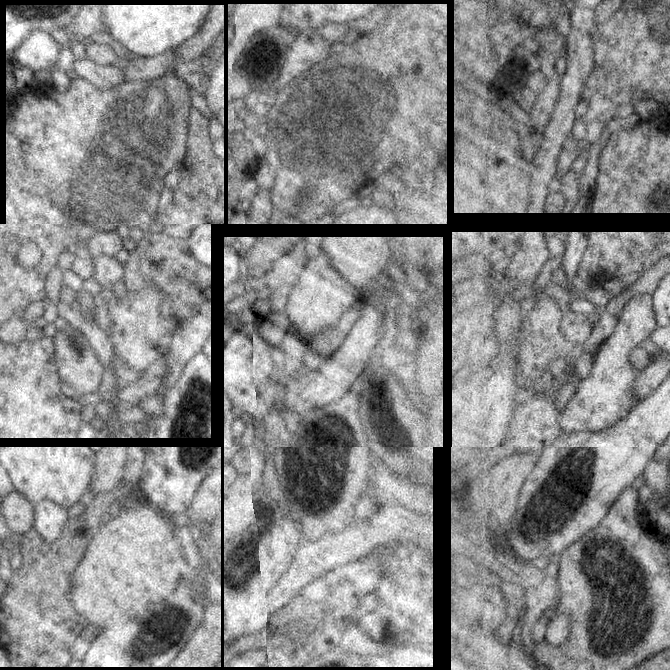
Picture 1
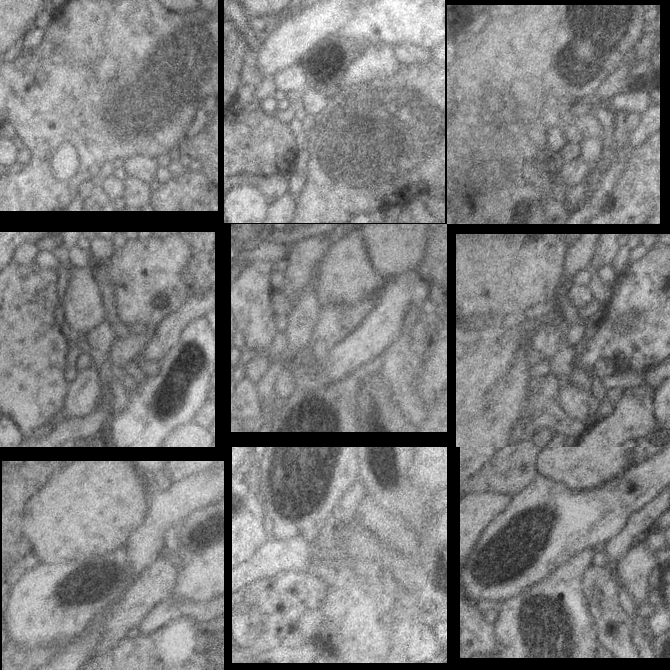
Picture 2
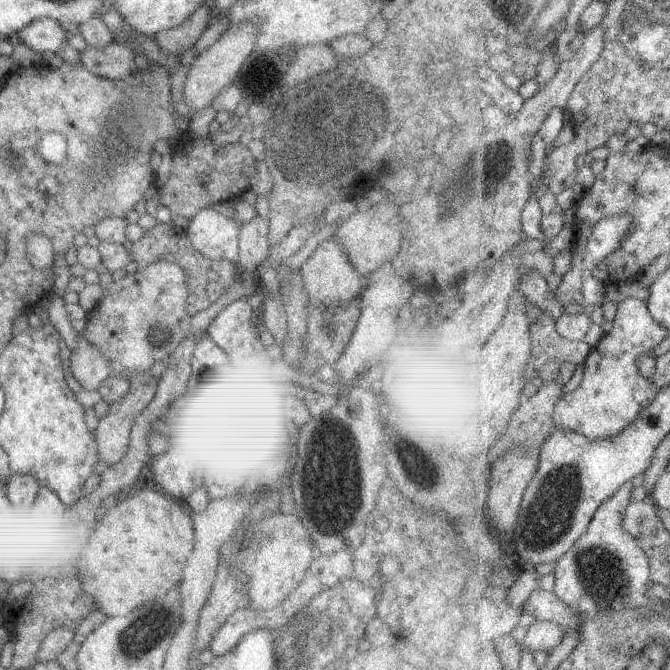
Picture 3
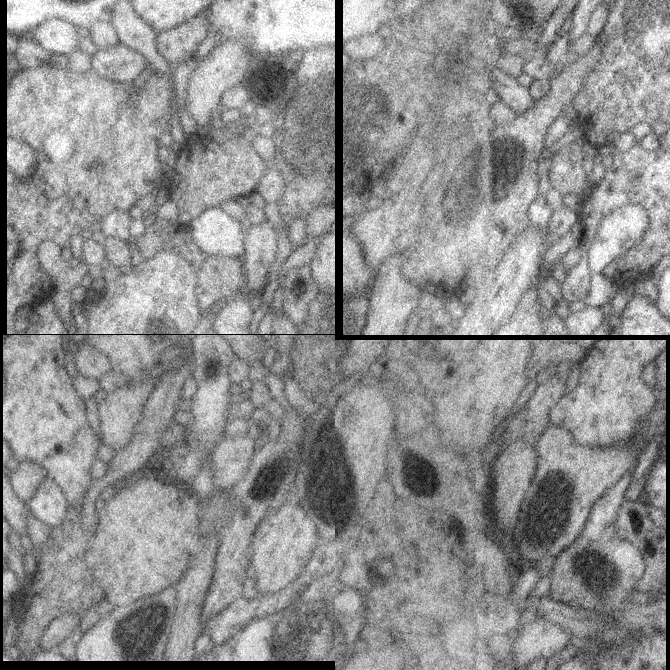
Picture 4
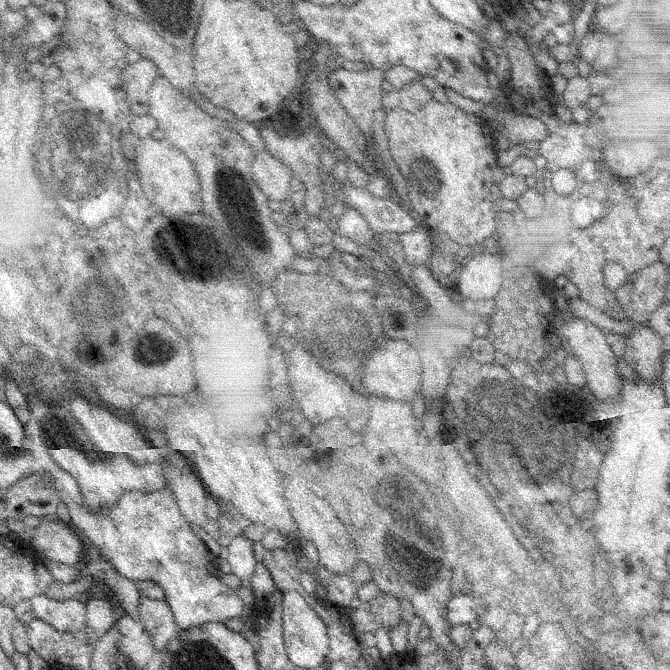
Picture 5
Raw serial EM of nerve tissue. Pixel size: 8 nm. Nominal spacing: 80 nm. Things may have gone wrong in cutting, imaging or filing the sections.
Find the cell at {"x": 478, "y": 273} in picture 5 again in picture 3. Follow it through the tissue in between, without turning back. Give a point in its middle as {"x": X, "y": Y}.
{"x": 211, "y": 234}

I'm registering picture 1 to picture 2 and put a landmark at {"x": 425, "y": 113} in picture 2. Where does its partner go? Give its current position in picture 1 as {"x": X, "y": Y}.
{"x": 371, "y": 85}

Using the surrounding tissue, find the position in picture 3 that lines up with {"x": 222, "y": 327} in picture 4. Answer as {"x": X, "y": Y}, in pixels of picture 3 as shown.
{"x": 215, "y": 328}

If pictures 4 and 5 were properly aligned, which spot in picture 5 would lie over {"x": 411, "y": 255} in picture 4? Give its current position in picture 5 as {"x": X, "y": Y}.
{"x": 354, "y": 431}

